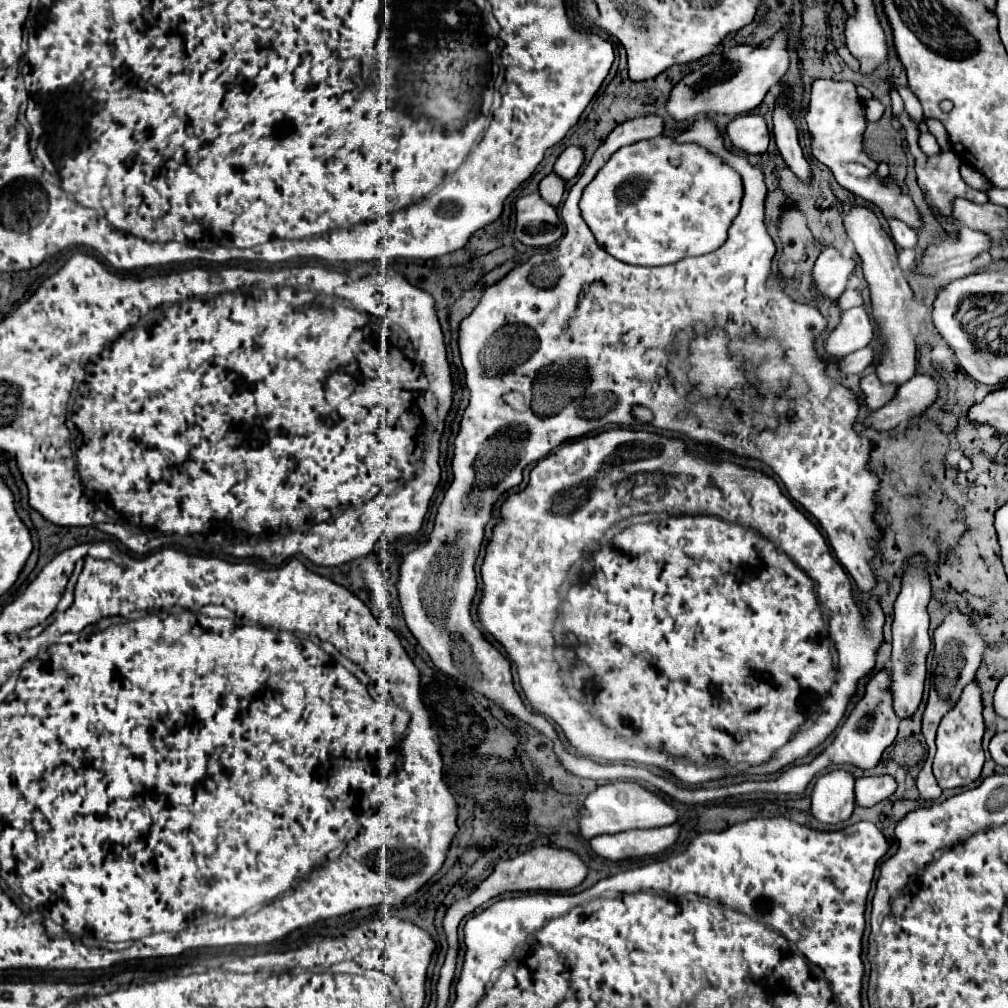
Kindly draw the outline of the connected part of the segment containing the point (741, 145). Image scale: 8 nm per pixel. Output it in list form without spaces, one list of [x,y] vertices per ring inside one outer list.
[[[739,116],[727,124],[725,132],[731,146],[747,154],[763,154],[769,146],[769,130],[763,116]]]

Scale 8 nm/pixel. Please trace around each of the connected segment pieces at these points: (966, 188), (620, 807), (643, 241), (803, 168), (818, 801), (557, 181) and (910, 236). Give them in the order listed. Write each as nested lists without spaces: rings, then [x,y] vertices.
[[[903,110],[903,112],[897,116],[897,120],[899,120],[899,124],[901,124],[903,130],[905,130],[907,150],[915,156],[917,182],[919,182],[921,190],[927,192],[927,202],[933,204],[941,214],[945,214],[945,216],[947,216],[947,222],[951,222],[951,224],[959,224],[959,222],[955,222],[955,220],[951,218],[951,200],[953,200],[953,198],[961,196],[961,198],[967,198],[967,200],[977,202],[977,204],[983,204],[983,202],[989,200],[985,192],[979,192],[979,190],[971,188],[969,184],[965,184],[965,180],[963,180],[961,174],[959,174],[959,164],[961,164],[961,160],[959,160],[959,156],[957,156],[955,152],[941,152],[941,154],[933,154],[933,156],[927,156],[927,154],[921,152],[919,142],[917,142],[917,138],[919,138],[919,130],[917,130],[917,124],[913,122],[913,118],[907,114],[907,110]]]
[[[615,782],[615,784],[603,784],[597,790],[593,790],[585,802],[583,802],[587,814],[579,818],[579,836],[583,840],[591,840],[601,834],[619,834],[627,830],[647,830],[647,828],[661,828],[669,826],[677,820],[677,810],[669,806],[659,796],[643,790],[635,782]]]
[[[657,136],[623,146],[585,186],[579,210],[597,244],[625,264],[665,266],[687,256],[703,256],[727,240],[727,228],[739,212],[743,184],[739,174],[699,144],[677,144],[673,138]]]
[[[781,100],[773,112],[773,136],[777,142],[777,148],[787,164],[787,168],[805,184],[809,184],[809,180],[813,180],[811,168],[807,164],[807,160],[803,158],[801,146],[799,146],[799,138],[797,138],[797,128],[789,116],[787,110],[787,102]]]
[[[845,770],[823,774],[811,792],[811,816],[823,824],[849,820],[855,808],[853,784],[853,776]]]
[[[553,172],[539,182],[539,194],[547,204],[559,206],[561,198],[563,198],[563,190],[565,190],[565,182]]]
[[[889,218],[887,222],[889,222],[891,234],[893,234],[893,240],[895,240],[897,246],[901,246],[901,248],[915,248],[917,234],[913,232],[913,228],[907,228],[907,224],[897,220],[897,218]]]

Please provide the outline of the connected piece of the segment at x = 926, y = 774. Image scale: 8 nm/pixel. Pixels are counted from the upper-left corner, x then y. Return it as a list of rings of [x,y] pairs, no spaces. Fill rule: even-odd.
[[[925,762],[923,770],[919,772],[917,790],[919,790],[921,800],[937,800],[941,796],[941,788],[937,786],[935,776],[931,774],[931,762]]]

